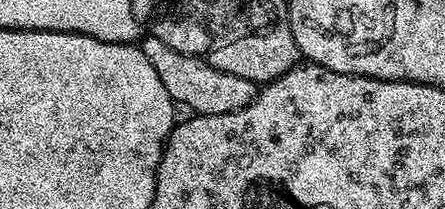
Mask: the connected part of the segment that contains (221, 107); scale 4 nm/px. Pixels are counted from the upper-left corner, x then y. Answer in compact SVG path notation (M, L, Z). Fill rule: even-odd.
M150 33L143 36L139 46L142 53L146 53L152 68L158 72L158 78L162 80L166 93L170 93L172 101L189 103L197 115L234 113L254 101L258 90L254 81L246 81L246 77L234 77L234 73L222 73L222 69L214 69L207 58L178 53Z

